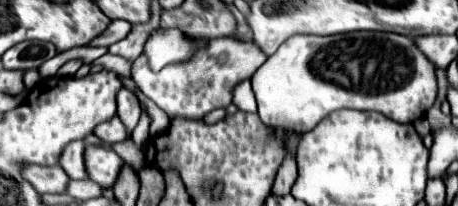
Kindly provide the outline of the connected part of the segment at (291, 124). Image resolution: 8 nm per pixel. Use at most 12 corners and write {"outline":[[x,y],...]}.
{"outline":[[391,32],[291,36],[253,74],[261,122],[341,108],[415,122],[435,66]]}

